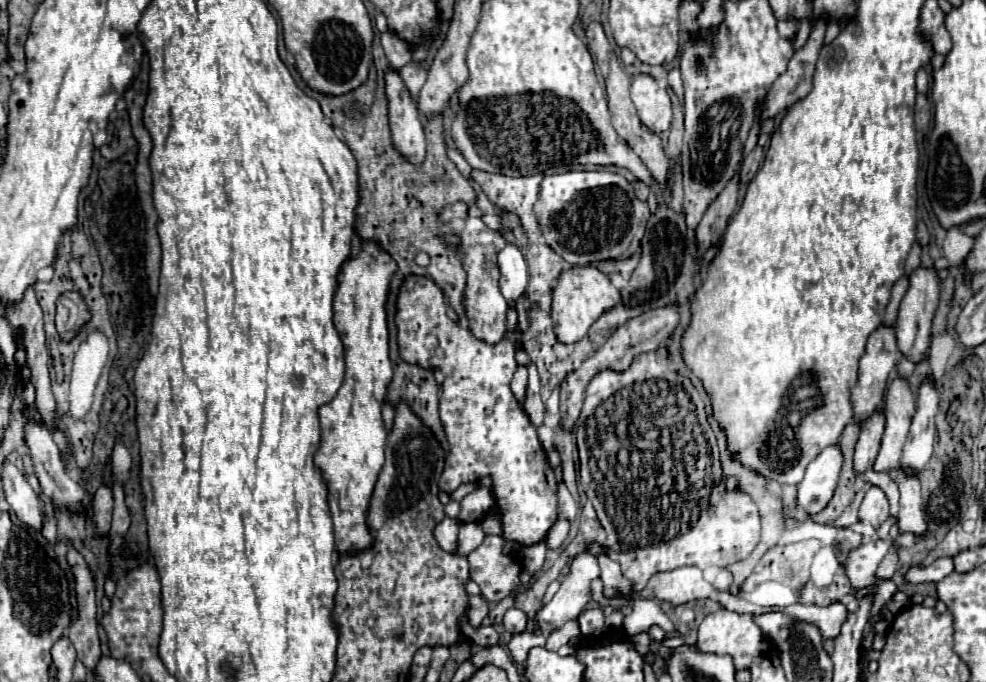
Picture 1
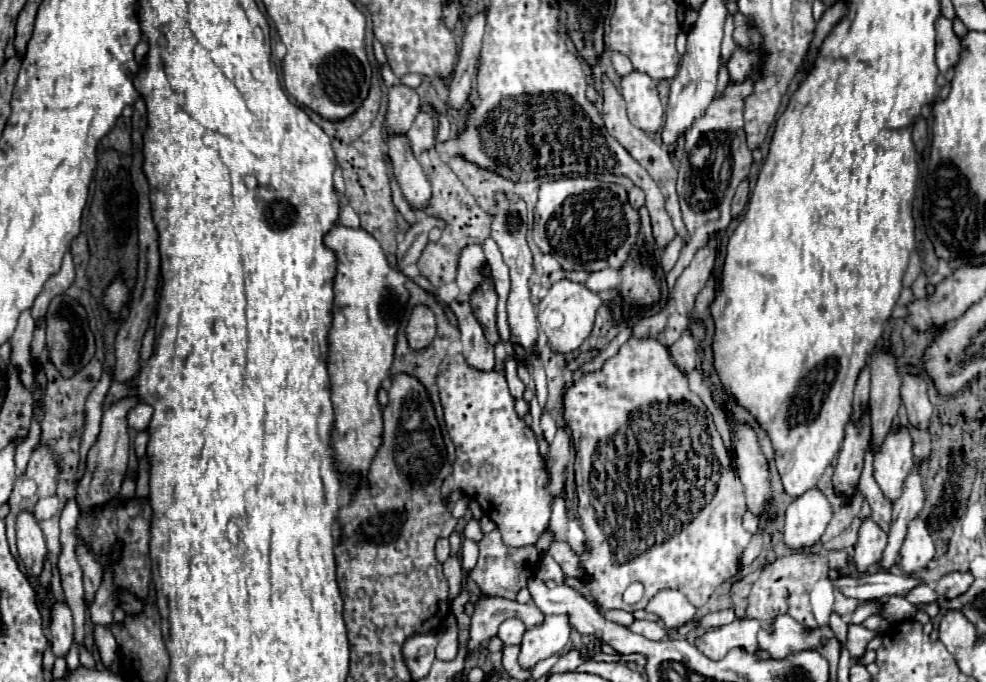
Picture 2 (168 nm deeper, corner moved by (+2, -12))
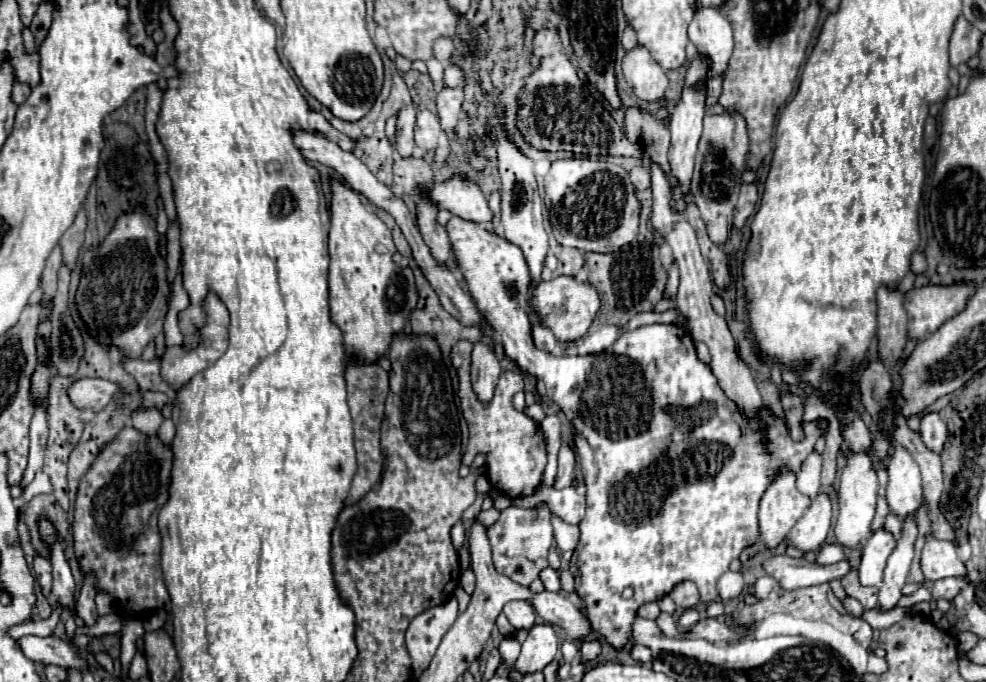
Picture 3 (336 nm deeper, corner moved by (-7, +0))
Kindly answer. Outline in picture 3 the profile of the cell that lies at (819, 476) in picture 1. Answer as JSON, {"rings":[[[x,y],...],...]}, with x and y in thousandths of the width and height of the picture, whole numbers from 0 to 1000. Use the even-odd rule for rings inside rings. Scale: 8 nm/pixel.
{"rings":[[[830,724],[828,730],[824,730],[815,757],[801,777],[799,783],[801,795],[817,809],[830,806],[836,798],[838,783],[842,777],[842,760],[844,760],[842,730],[840,724]]]}

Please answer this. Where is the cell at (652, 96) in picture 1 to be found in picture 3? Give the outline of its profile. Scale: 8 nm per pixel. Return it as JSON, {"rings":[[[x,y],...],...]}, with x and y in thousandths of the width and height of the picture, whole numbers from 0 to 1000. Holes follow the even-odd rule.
{"rings":[[[645,67],[635,76],[631,88],[631,103],[641,135],[655,150],[667,150],[673,144],[677,129],[675,103],[661,85],[653,67]]]}

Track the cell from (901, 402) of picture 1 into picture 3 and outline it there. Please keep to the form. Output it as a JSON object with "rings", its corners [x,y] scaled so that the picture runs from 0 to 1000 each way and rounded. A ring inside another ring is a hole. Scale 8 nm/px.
{"rings":[[[909,651],[901,669],[901,716],[899,730],[903,748],[909,751],[913,760],[927,754],[935,739],[935,701],[933,686],[925,666]]]}

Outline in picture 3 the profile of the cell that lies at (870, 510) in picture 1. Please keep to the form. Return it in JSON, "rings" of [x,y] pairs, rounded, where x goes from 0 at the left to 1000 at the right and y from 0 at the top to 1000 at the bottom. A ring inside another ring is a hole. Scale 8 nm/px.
{"rings":[[[899,774],[888,777],[880,789],[878,801],[874,804],[874,824],[872,824],[872,833],[870,833],[872,853],[876,859],[886,859],[888,853],[895,850],[899,818],[903,815],[907,801],[909,801],[909,789]]]}

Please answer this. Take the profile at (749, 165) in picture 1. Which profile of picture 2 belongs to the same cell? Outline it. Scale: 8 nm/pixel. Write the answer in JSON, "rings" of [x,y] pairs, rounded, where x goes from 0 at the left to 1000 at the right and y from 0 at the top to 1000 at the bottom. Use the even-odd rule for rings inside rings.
{"rings":[[[754,264],[752,270],[749,270],[749,276],[747,276],[747,282],[745,282],[745,287],[743,287],[743,320],[749,320],[752,314],[754,314],[754,305],[756,305],[756,299],[758,299],[758,293],[760,293],[760,267],[758,264]]]}

